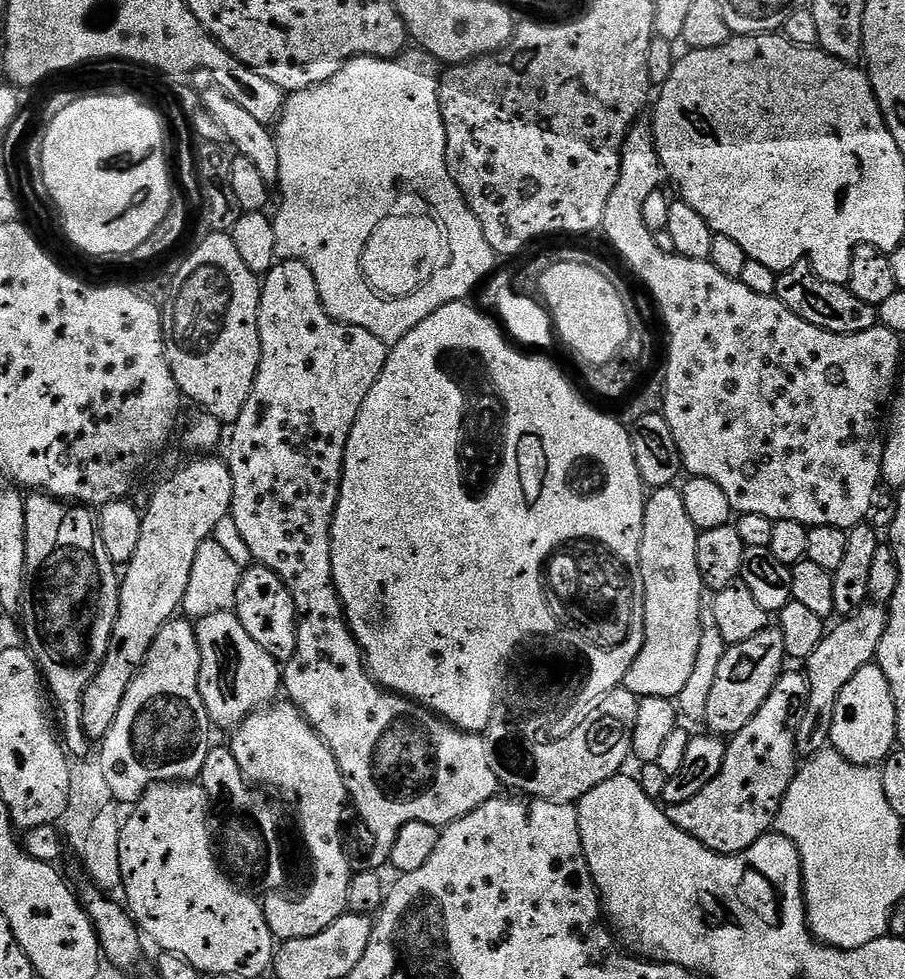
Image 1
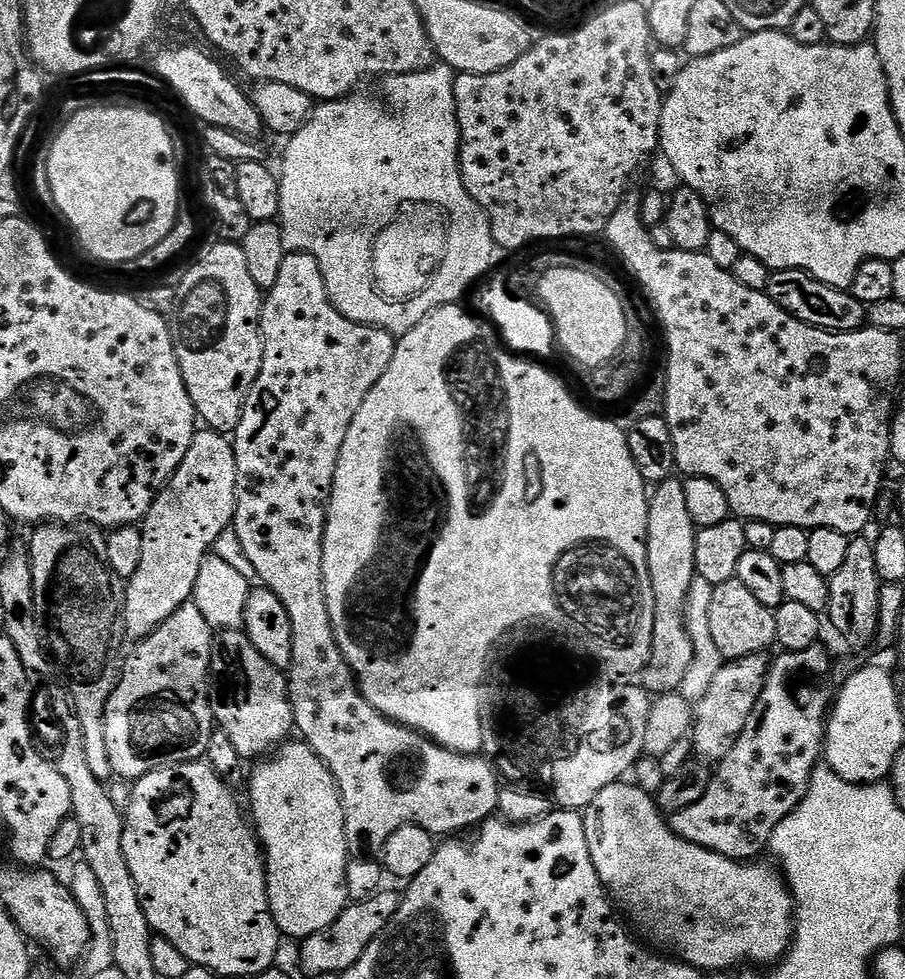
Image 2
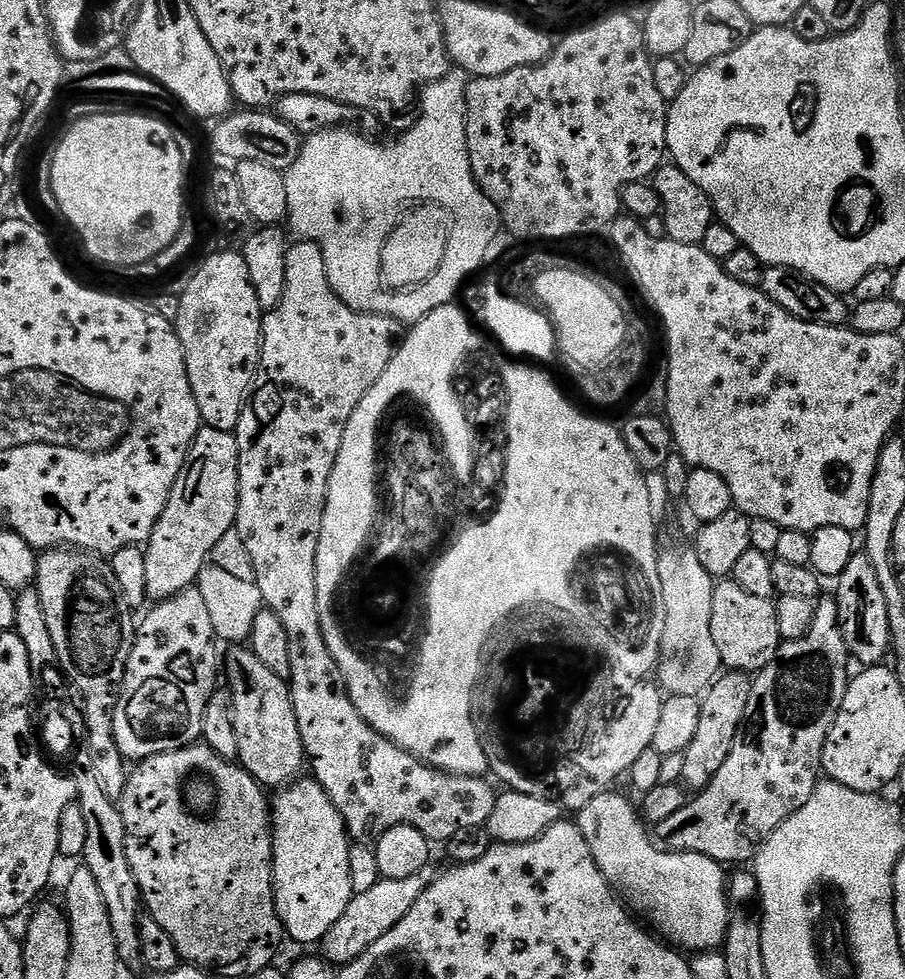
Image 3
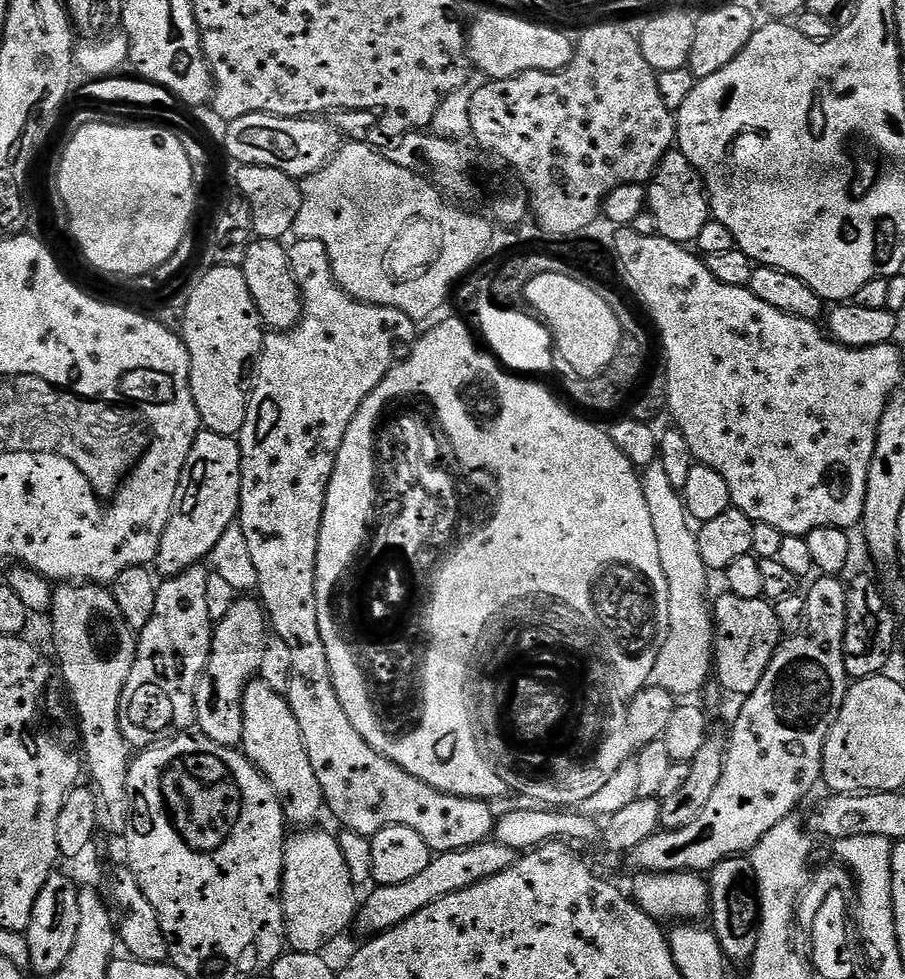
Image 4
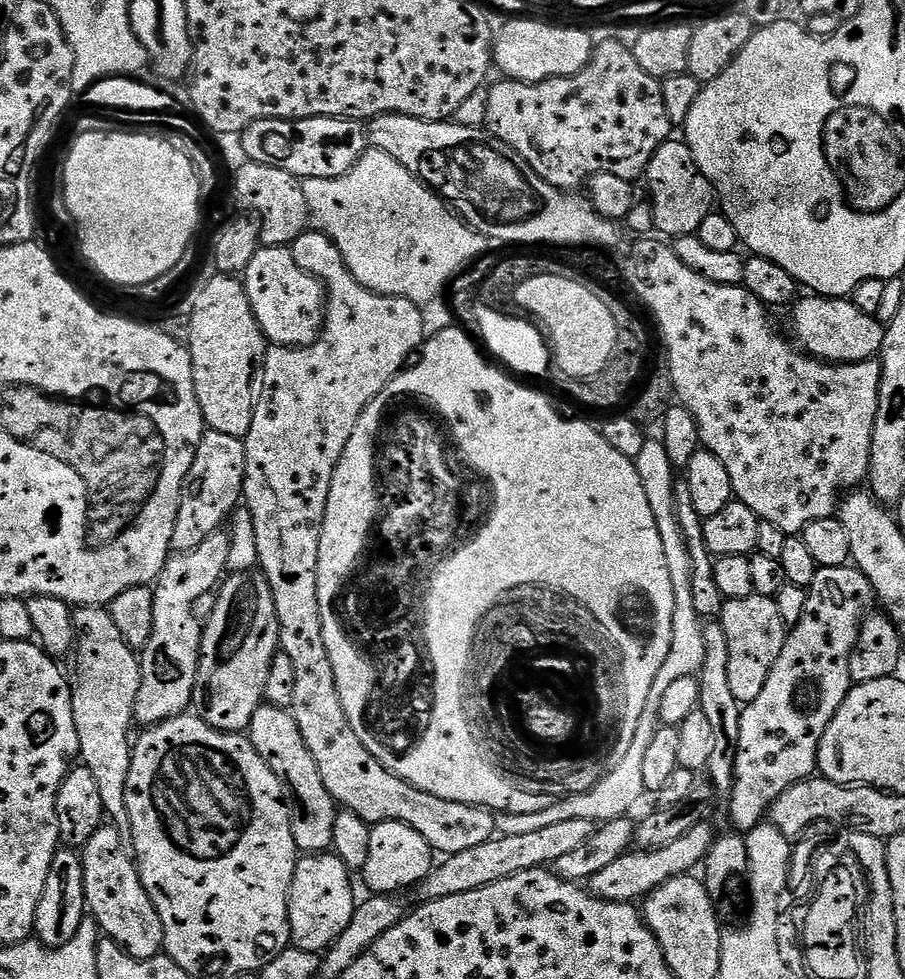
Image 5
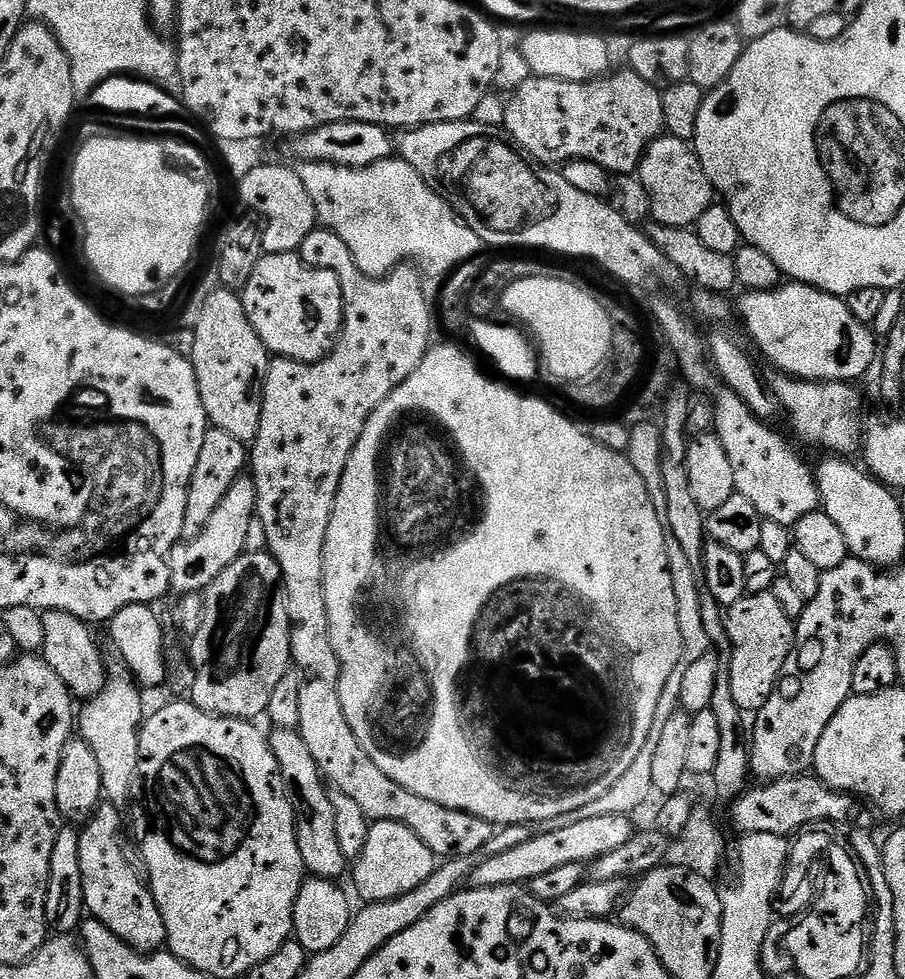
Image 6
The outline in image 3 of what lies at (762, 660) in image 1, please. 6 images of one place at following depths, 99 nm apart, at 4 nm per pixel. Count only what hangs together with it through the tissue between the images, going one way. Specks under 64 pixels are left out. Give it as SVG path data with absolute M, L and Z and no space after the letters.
M725 671L723 675L712 681L703 693L698 714L698 730L690 746L683 752L686 763L682 766L682 784L689 793L695 794L704 789L722 770L722 762L726 762L730 754L730 746L734 746L734 738L738 734L738 726L746 714L746 702L750 702L752 680L743 672Z

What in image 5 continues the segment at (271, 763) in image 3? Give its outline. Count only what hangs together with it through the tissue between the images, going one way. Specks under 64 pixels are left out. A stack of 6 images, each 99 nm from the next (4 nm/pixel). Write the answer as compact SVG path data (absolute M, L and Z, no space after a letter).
M265 703L254 714L252 725L247 730L254 750L262 754L262 762L270 766L285 789L296 795L291 801L292 833L296 843L296 851L300 854L324 854L331 849L334 838L334 818L338 811L336 799L326 790L326 782L322 782L322 774L318 774L318 766L314 762L314 754L306 746L302 738L302 730L298 730L298 722L286 708L276 708Z

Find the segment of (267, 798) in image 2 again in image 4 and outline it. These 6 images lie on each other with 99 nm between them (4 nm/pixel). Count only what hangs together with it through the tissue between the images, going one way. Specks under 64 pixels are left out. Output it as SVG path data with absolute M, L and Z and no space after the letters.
M296 830L284 841L284 877L280 902L284 905L286 944L293 952L320 952L347 928L353 927L358 911L357 885L346 870L339 839L328 832Z

